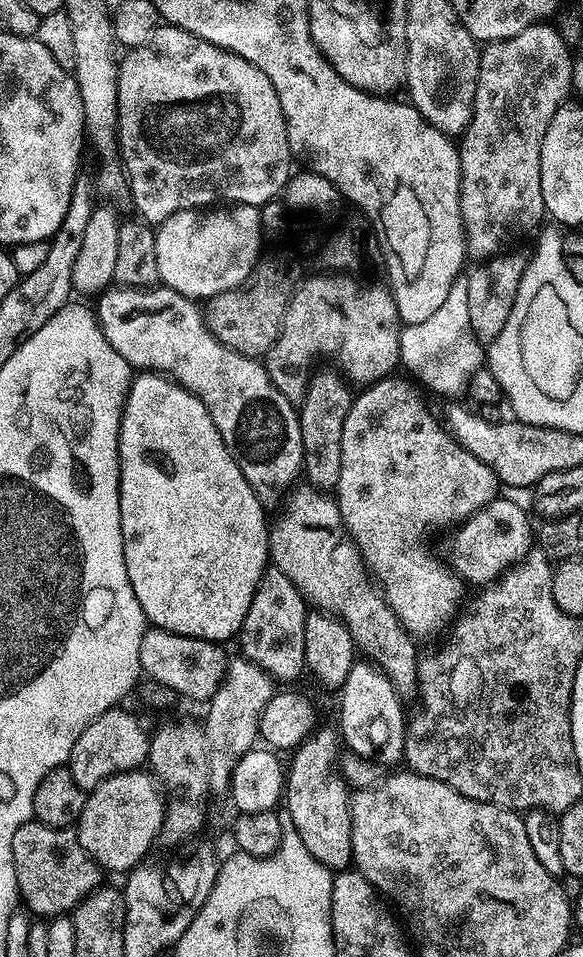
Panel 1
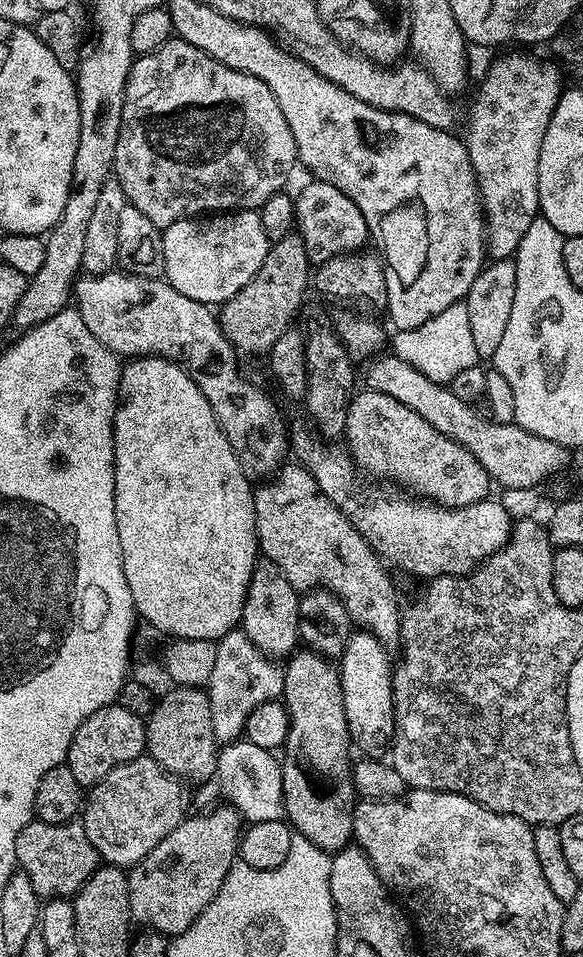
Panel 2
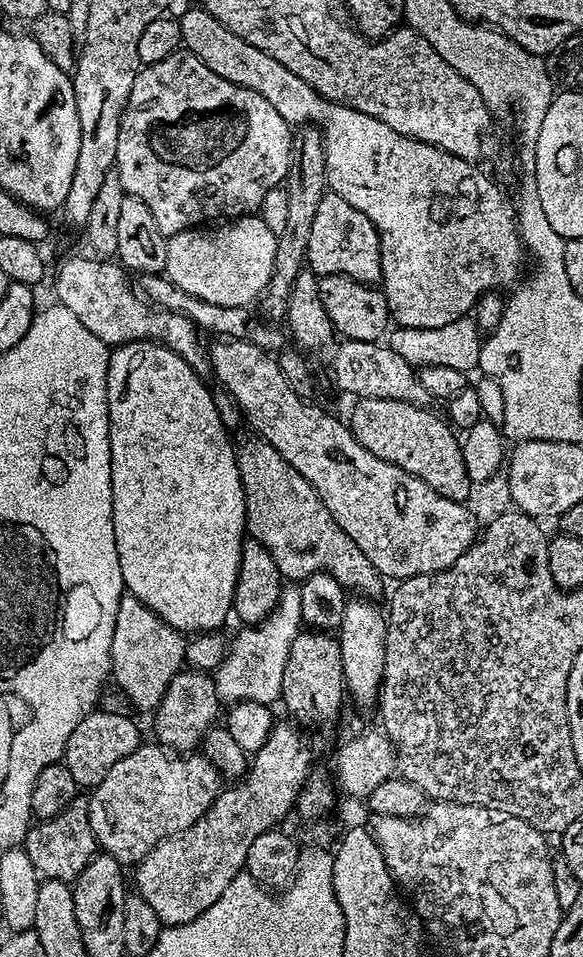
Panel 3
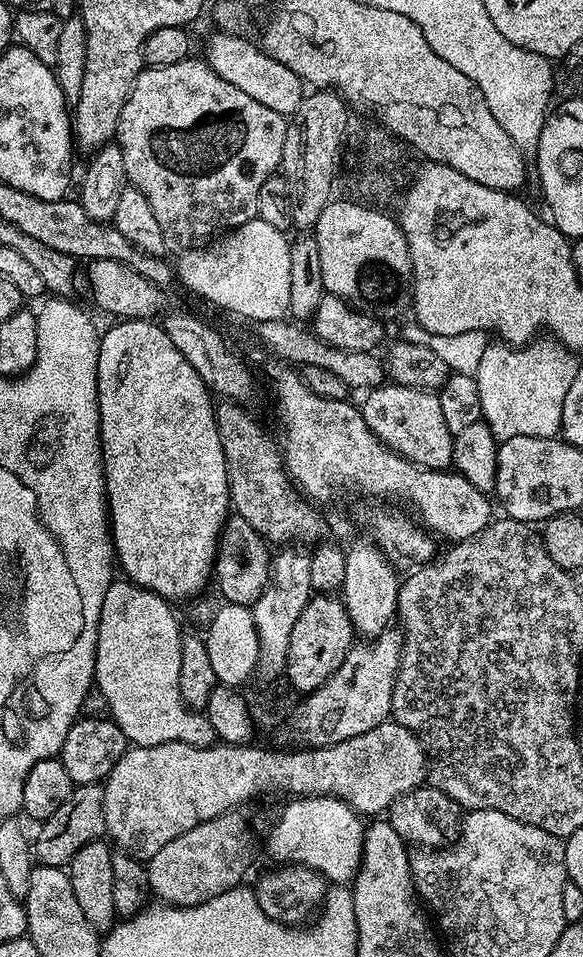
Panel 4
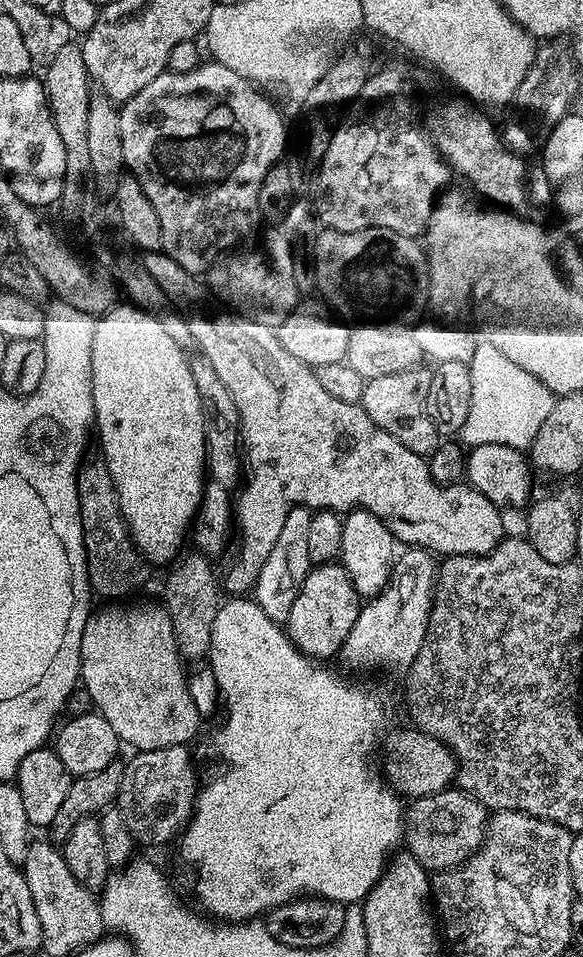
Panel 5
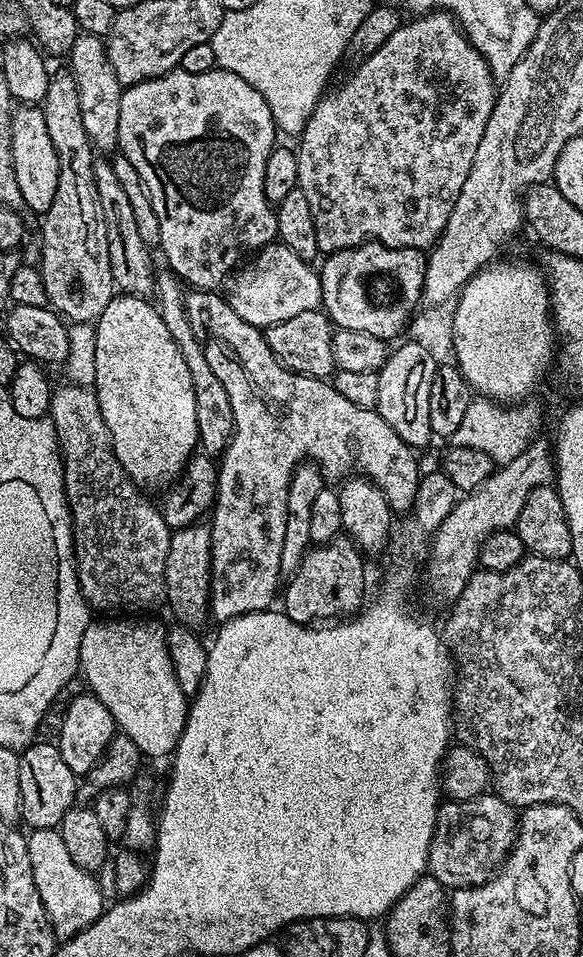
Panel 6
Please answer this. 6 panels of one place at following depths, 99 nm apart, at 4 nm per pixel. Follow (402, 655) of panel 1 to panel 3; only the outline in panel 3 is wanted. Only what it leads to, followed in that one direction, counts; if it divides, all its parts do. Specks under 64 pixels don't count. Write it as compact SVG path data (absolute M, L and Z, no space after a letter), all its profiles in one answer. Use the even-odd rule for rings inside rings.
M263 438L255 439L239 445L236 453L248 511L246 528L251 539L261 544L270 554L270 558L274 558L281 577L288 582L303 582L314 572L325 572L338 578L341 586L357 597L377 598L376 596L382 595L385 581L380 571L373 566L370 558L366 558L358 542L354 542L354 538L350 538L350 534L346 534L346 530L342 530L342 526L334 522L330 510L322 502L322 498L318 498L314 486L310 486L310 482L306 482L306 478L298 474L298 470L294 470L294 466L290 466L290 462L286 462L282 454L278 454L278 450L274 450L274 446L267 444Z

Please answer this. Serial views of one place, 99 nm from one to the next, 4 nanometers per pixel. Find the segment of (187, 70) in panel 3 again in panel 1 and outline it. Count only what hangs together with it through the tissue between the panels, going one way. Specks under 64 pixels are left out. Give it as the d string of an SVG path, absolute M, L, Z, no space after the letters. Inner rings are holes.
M161 26L154 30L154 34L142 46L127 49L119 61L118 70L118 114L120 122L118 125L118 139L120 142L120 158L124 165L124 175L128 182L127 195L132 196L132 204L136 207L135 215L143 223L149 226L159 226L163 220L178 214L187 208L203 209L205 206L215 205L217 202L231 202L232 204L268 204L271 200L277 199L288 187L290 177L293 175L294 157L288 145L286 134L286 122L282 114L282 106L278 102L278 94L258 70L246 58L228 51L226 48L219 48L194 34L190 34L181 28Z

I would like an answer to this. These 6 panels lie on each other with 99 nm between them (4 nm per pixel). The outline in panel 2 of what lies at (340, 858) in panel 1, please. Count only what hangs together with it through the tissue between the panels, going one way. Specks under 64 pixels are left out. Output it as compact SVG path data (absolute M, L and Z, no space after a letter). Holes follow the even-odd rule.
M300 650L287 657L283 670L282 703L288 712L288 736L282 745L284 815L287 823L299 835L310 838L310 842L324 852L335 854L353 843L354 813L358 803L358 793L352 784L352 764L348 760L350 737L346 706L342 702L340 670L329 657L320 656L311 650Z

